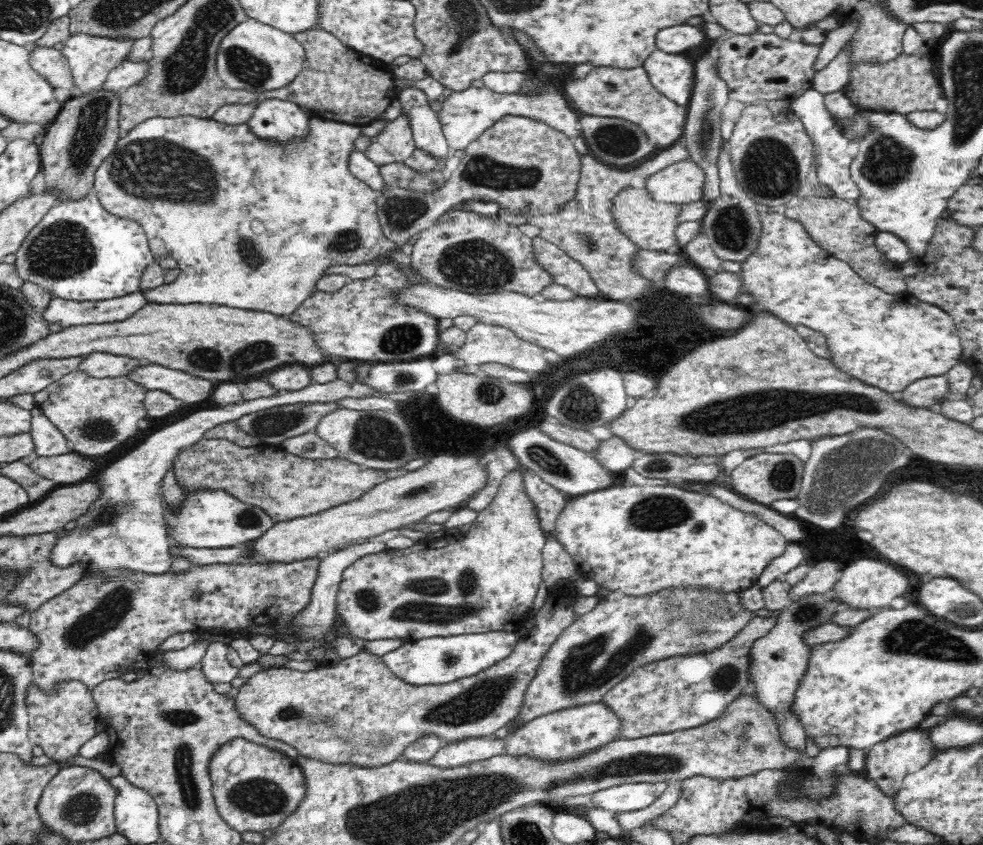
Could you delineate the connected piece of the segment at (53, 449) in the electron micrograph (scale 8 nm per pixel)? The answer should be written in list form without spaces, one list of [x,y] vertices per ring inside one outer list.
[[[38,406],[31,410],[30,433],[38,457],[58,456],[72,452],[62,431],[48,420]]]

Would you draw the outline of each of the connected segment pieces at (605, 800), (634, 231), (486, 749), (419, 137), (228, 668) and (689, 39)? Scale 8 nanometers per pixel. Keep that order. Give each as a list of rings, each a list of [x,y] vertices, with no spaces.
[[[668,782],[630,783],[613,786],[591,793],[590,804],[604,810],[622,810],[622,812],[645,809],[653,805],[666,790]]]
[[[646,188],[621,190],[621,193],[618,193],[613,200],[613,215],[617,227],[630,240],[633,240],[636,246],[646,250],[669,251],[677,249],[676,227],[682,223],[679,218],[680,213],[680,204],[654,200]]]
[[[492,734],[451,741],[426,762],[431,766],[450,769],[504,754],[505,739]]]
[[[401,87],[397,94],[401,106],[401,115],[406,115],[410,121],[410,129],[416,142],[416,147],[444,159],[440,165],[444,167],[448,156],[448,145],[439,114],[431,104],[431,100],[422,89]]]
[[[221,640],[209,644],[204,658],[201,660],[201,670],[211,685],[224,684],[236,678],[239,668],[234,667],[228,661],[229,645]]]
[[[678,25],[664,28],[656,34],[656,47],[665,54],[683,54],[700,49],[707,36],[699,26]]]

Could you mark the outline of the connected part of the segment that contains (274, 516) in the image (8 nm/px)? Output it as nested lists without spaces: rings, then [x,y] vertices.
[[[204,438],[180,449],[174,456],[172,470],[187,496],[194,496],[198,491],[224,491],[239,502],[262,510],[275,524],[322,514],[322,511],[360,500],[366,492],[391,477],[386,471],[360,466],[341,456],[312,460],[265,442],[244,447],[226,439]]]

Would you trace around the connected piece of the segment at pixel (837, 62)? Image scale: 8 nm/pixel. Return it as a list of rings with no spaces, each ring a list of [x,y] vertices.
[[[849,52],[838,53],[824,70],[816,72],[814,79],[811,81],[812,89],[822,93],[824,96],[841,92],[850,80],[851,65],[848,63]]]

